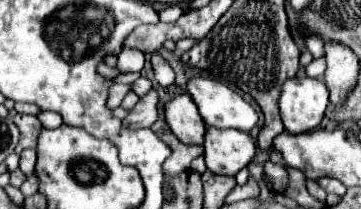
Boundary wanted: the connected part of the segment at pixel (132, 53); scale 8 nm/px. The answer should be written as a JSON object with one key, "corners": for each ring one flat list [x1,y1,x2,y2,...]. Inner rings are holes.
{"corners":[[124,48,118,54,118,62,116,68,120,72,140,72,144,66,144,54,140,50,132,50,132,48]]}

